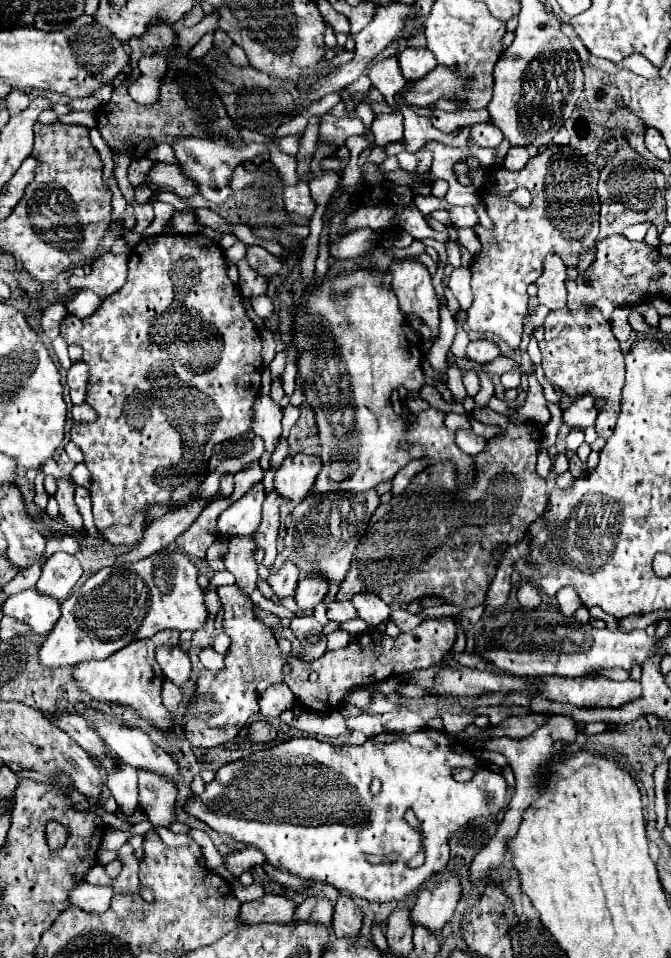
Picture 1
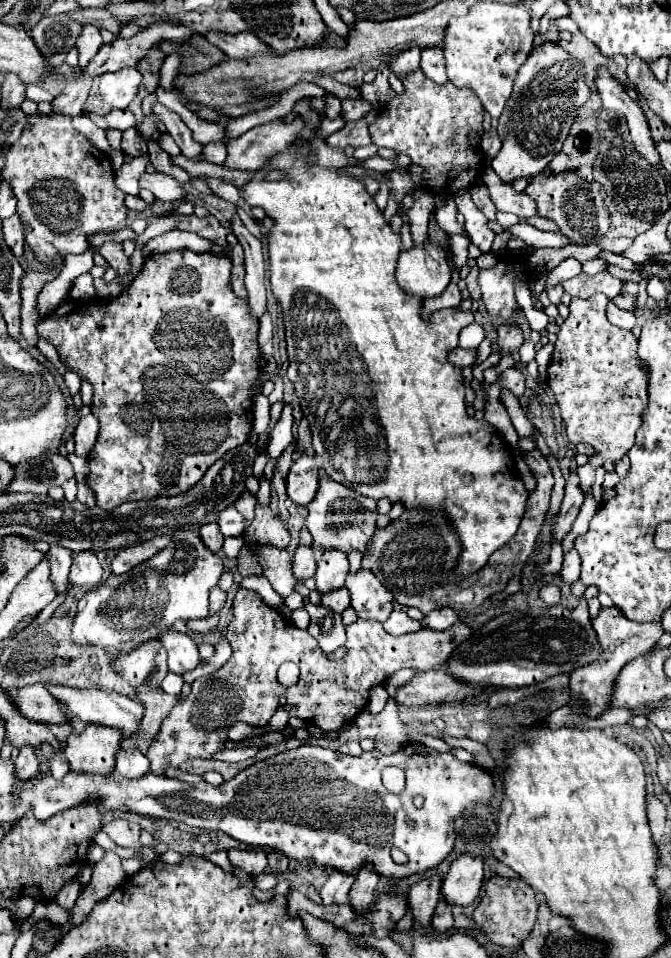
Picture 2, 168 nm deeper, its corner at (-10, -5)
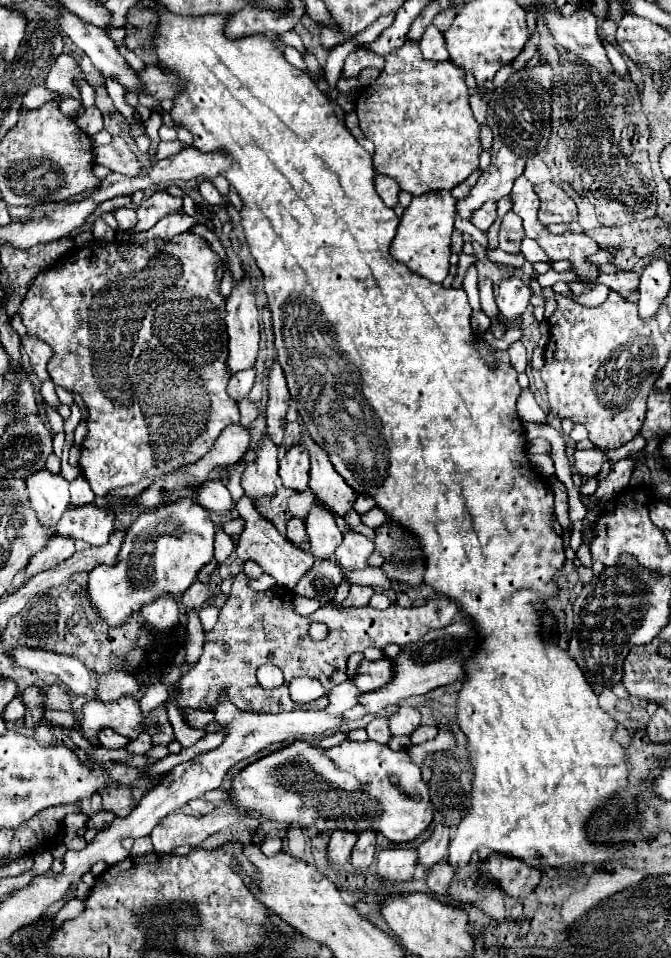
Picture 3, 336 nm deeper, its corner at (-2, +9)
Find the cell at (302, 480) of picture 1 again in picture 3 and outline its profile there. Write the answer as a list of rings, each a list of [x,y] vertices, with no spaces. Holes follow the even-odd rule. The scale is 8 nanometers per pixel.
[[[297,444],[293,446],[281,460],[279,460],[279,476],[283,484],[291,490],[307,490],[307,476],[309,476],[309,456],[307,450]]]

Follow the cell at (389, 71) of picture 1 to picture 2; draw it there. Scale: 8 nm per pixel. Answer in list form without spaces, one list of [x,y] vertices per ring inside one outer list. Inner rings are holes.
[[[415,46],[411,50],[405,50],[403,54],[397,56],[397,60],[391,64],[391,70],[401,76],[405,72],[413,72],[415,68],[419,68],[419,58],[421,58],[421,50]]]

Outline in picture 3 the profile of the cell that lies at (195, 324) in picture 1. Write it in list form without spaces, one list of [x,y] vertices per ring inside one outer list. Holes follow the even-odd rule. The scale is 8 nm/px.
[[[179,234],[171,242],[155,244],[99,244],[91,242],[85,248],[79,248],[71,254],[65,254],[53,268],[47,268],[35,276],[35,282],[31,282],[27,296],[21,302],[19,316],[23,318],[23,324],[27,326],[27,332],[33,336],[39,336],[43,342],[47,342],[53,348],[53,358],[47,364],[47,370],[51,374],[51,380],[57,386],[63,386],[67,390],[79,392],[83,402],[89,410],[89,422],[87,422],[87,436],[81,444],[81,460],[79,468],[87,482],[91,484],[91,490],[95,496],[105,496],[113,488],[137,484],[143,478],[159,478],[165,474],[175,472],[181,466],[193,464],[201,460],[215,444],[217,436],[223,428],[229,424],[239,422],[239,408],[237,402],[225,392],[229,382],[229,366],[227,366],[227,332],[225,332],[225,298],[219,292],[223,270],[221,270],[221,258],[211,248],[211,244],[205,238],[193,236],[193,234]]]

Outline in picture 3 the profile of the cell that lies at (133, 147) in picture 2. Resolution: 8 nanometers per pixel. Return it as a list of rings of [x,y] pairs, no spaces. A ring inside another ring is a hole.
[[[113,136],[111,144],[95,148],[95,162],[125,176],[137,176],[143,170],[143,162],[129,150],[123,136]]]

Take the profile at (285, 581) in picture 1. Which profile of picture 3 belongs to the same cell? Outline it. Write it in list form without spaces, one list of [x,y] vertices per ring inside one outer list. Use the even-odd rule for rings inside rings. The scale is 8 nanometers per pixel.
[[[299,518],[289,520],[289,524],[287,524],[287,540],[291,544],[295,544],[297,548],[305,550],[305,552],[309,550],[309,540],[307,540],[307,532],[303,528],[303,520],[299,520]]]

